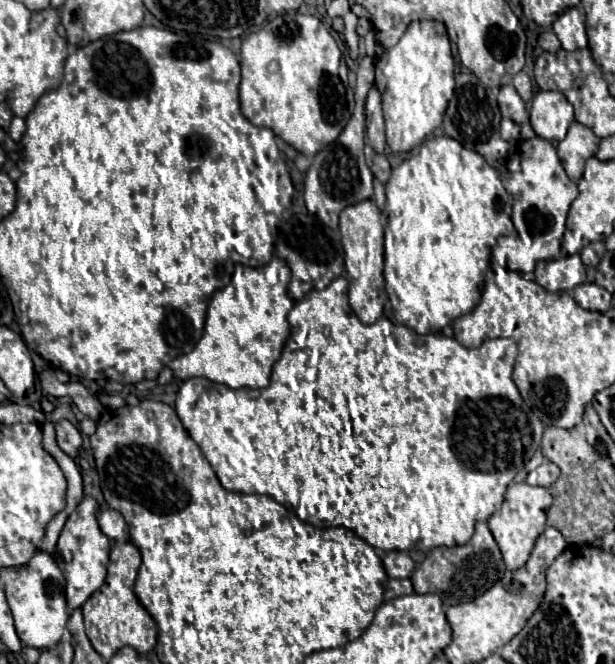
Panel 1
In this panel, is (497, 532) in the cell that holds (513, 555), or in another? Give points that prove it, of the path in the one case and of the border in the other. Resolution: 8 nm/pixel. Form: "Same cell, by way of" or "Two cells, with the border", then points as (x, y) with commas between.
Same cell, by way of (504, 530)

